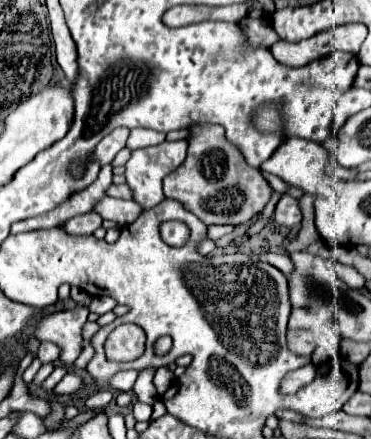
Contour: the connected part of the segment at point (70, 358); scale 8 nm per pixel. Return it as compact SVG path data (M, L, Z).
M74 307L70 311L60 311L44 317L36 327L36 337L40 341L52 341L62 349L60 361L72 365L82 351L84 337L82 327L88 319L88 307Z

